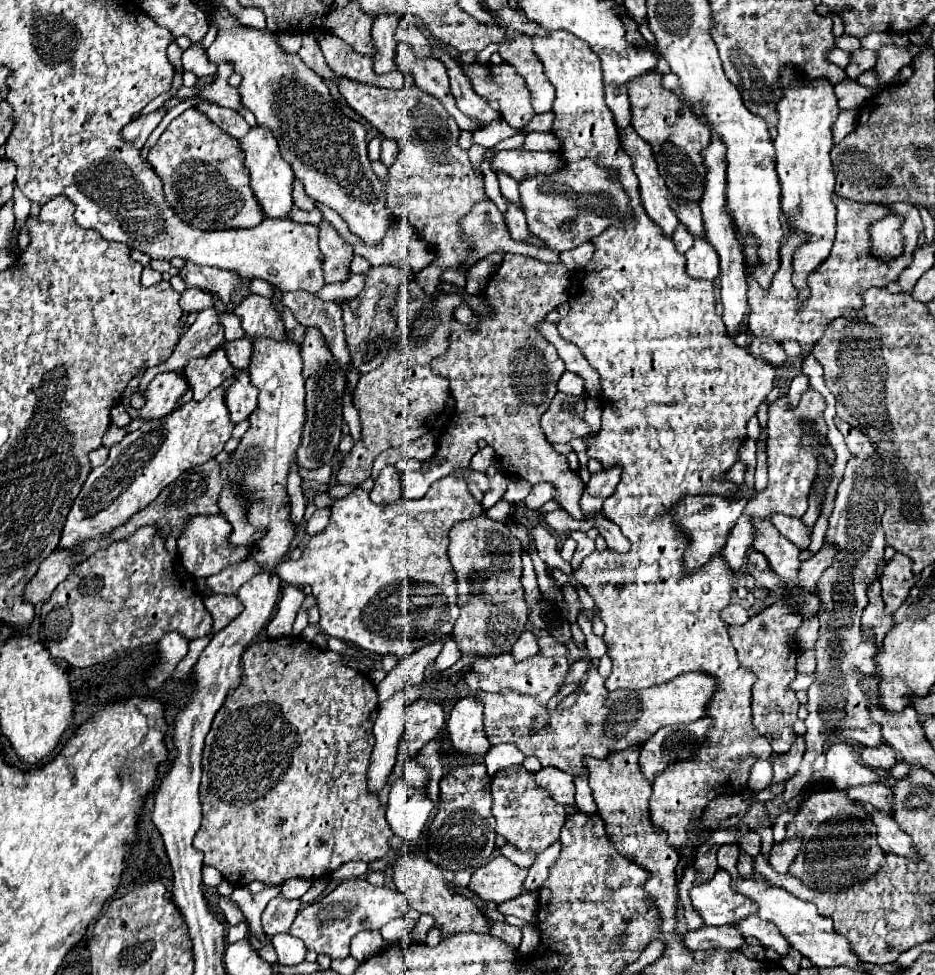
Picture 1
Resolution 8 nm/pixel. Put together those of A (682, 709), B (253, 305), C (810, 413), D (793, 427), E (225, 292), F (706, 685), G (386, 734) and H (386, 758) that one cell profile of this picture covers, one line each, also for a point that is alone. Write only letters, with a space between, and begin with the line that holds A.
A F
B
C D
E
G H

